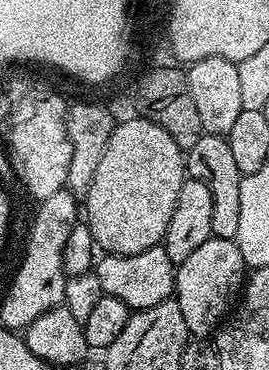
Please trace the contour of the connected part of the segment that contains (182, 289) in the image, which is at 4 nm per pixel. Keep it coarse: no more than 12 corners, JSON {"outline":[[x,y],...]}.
{"outline":[[213,235],[177,266],[191,335],[209,338],[243,292],[237,240]]}

